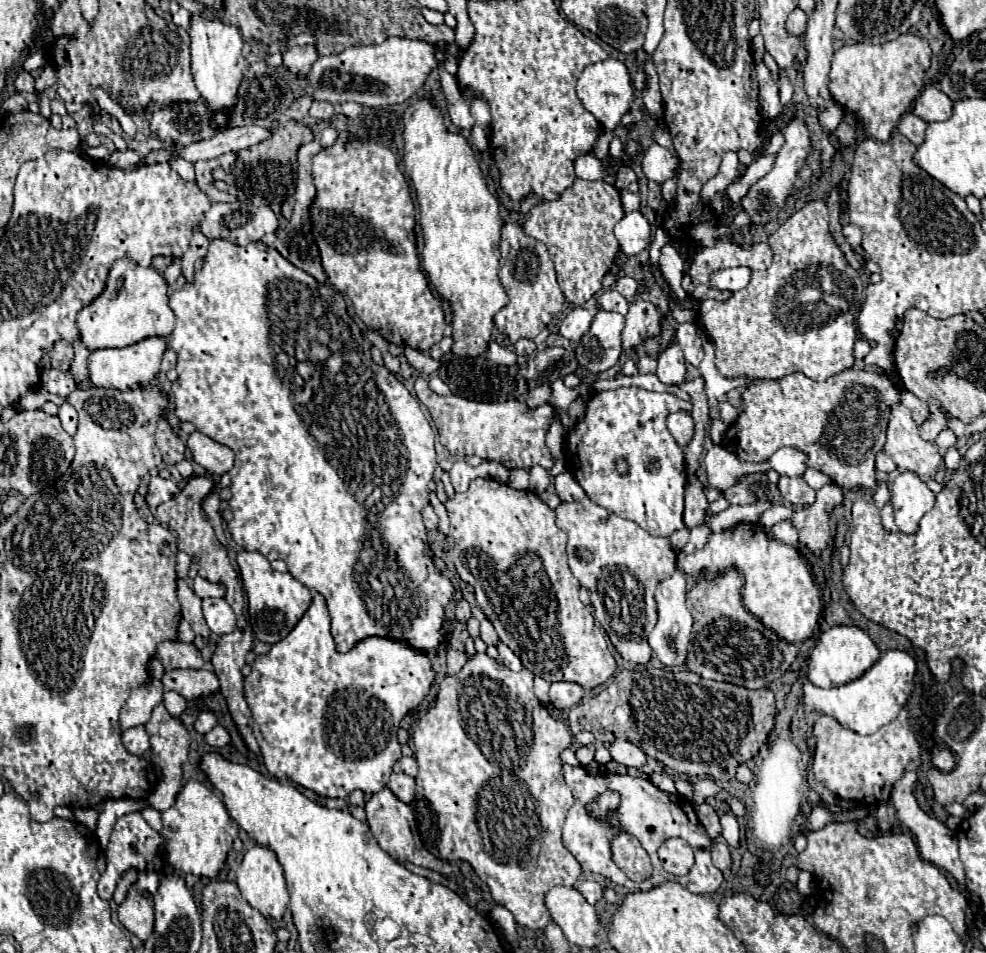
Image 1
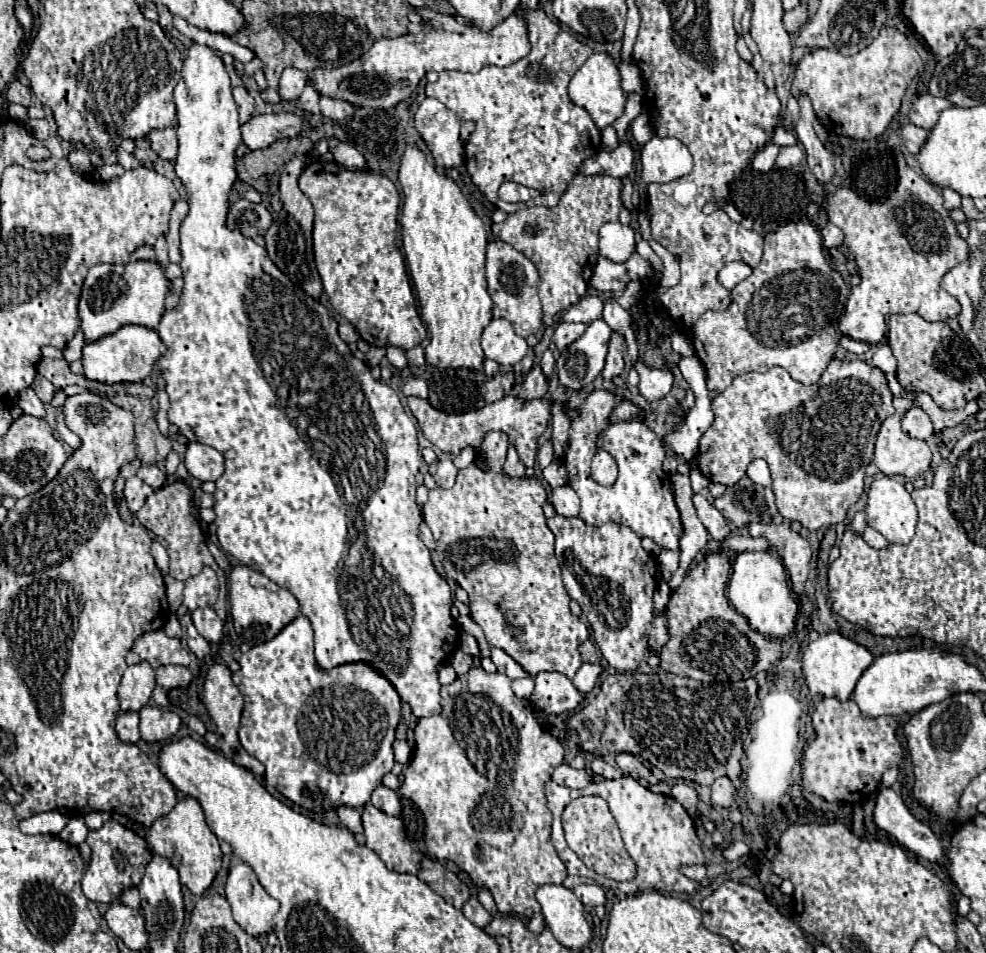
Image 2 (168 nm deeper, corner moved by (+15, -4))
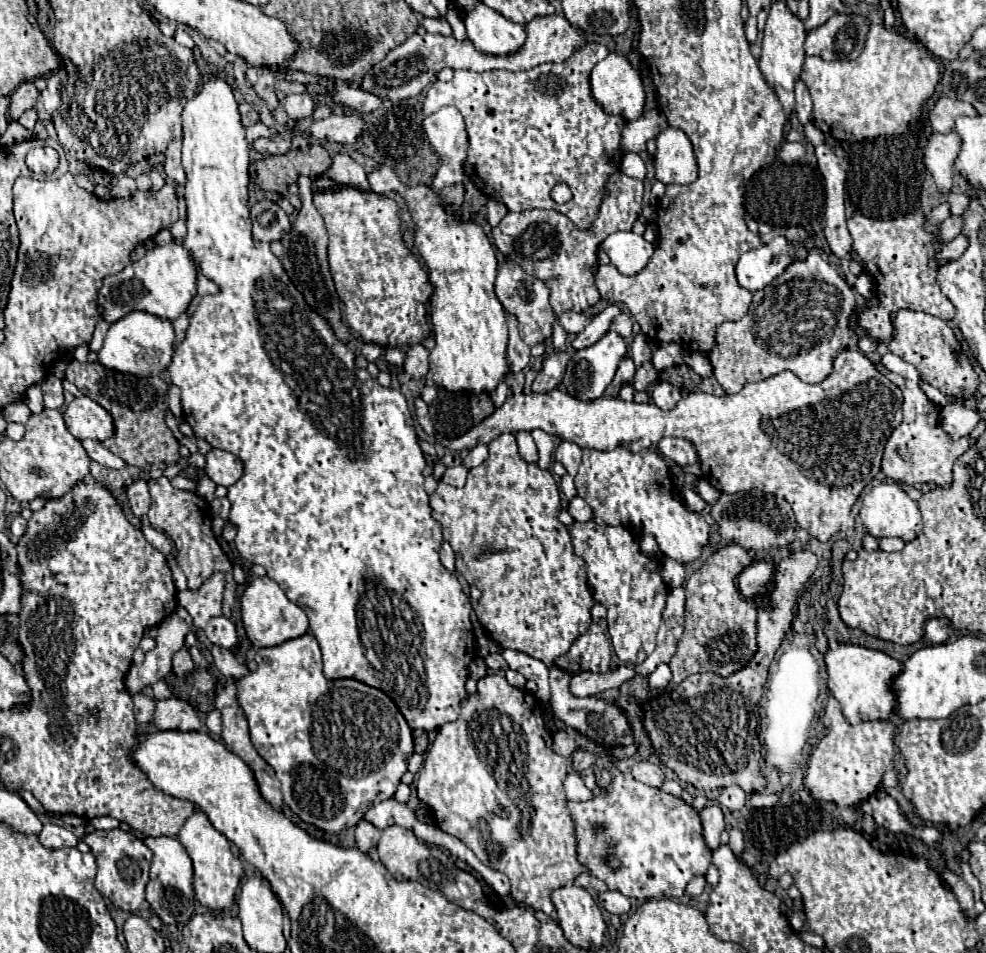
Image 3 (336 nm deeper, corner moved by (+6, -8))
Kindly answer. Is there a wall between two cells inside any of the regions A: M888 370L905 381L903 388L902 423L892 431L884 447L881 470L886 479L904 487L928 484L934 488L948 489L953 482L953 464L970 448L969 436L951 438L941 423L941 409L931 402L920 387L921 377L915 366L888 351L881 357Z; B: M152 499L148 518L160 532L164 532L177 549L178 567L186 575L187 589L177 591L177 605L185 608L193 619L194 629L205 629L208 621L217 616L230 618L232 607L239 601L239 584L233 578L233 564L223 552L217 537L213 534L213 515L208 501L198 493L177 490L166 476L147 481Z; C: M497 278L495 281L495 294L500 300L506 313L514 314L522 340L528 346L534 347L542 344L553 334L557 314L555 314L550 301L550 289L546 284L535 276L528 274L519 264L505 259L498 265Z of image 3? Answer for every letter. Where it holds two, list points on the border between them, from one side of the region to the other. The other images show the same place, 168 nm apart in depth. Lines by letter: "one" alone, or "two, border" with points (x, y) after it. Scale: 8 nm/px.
A: one
B: two, border (187, 589), (196, 589), (218, 571), (224, 582), (221, 594), (223, 614)
C: one

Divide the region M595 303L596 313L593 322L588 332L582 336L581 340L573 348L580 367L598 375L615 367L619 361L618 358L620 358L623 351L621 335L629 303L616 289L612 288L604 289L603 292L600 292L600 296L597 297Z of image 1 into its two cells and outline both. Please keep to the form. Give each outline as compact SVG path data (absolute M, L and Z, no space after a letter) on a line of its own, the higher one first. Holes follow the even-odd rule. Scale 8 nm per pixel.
M612 288L604 289L603 292L600 292L600 296L597 297L595 303L596 311L607 310L618 312L618 314L622 314L622 316L625 316L629 309L627 299L621 296L616 289Z
M596 311L588 332L573 347L580 367L597 375L615 367L623 351L621 335L624 325L622 314Z

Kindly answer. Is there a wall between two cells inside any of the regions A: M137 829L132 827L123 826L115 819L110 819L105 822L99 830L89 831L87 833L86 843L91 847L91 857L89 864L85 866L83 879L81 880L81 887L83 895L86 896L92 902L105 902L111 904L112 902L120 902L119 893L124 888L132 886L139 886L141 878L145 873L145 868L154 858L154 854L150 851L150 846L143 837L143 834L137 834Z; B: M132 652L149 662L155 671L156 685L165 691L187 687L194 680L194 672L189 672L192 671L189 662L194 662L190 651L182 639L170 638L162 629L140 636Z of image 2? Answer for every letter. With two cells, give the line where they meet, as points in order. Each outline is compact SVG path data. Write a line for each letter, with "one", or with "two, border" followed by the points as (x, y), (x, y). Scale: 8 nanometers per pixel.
A: one
B: two, border (190, 668), (180, 664), (168, 664), (154, 669)

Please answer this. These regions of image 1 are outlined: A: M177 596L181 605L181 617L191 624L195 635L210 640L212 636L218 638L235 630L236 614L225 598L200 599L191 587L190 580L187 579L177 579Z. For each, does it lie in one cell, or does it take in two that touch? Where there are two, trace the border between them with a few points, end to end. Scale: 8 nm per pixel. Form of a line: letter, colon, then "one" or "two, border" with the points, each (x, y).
A: two, border (201, 599), (202, 615), (212, 635)

